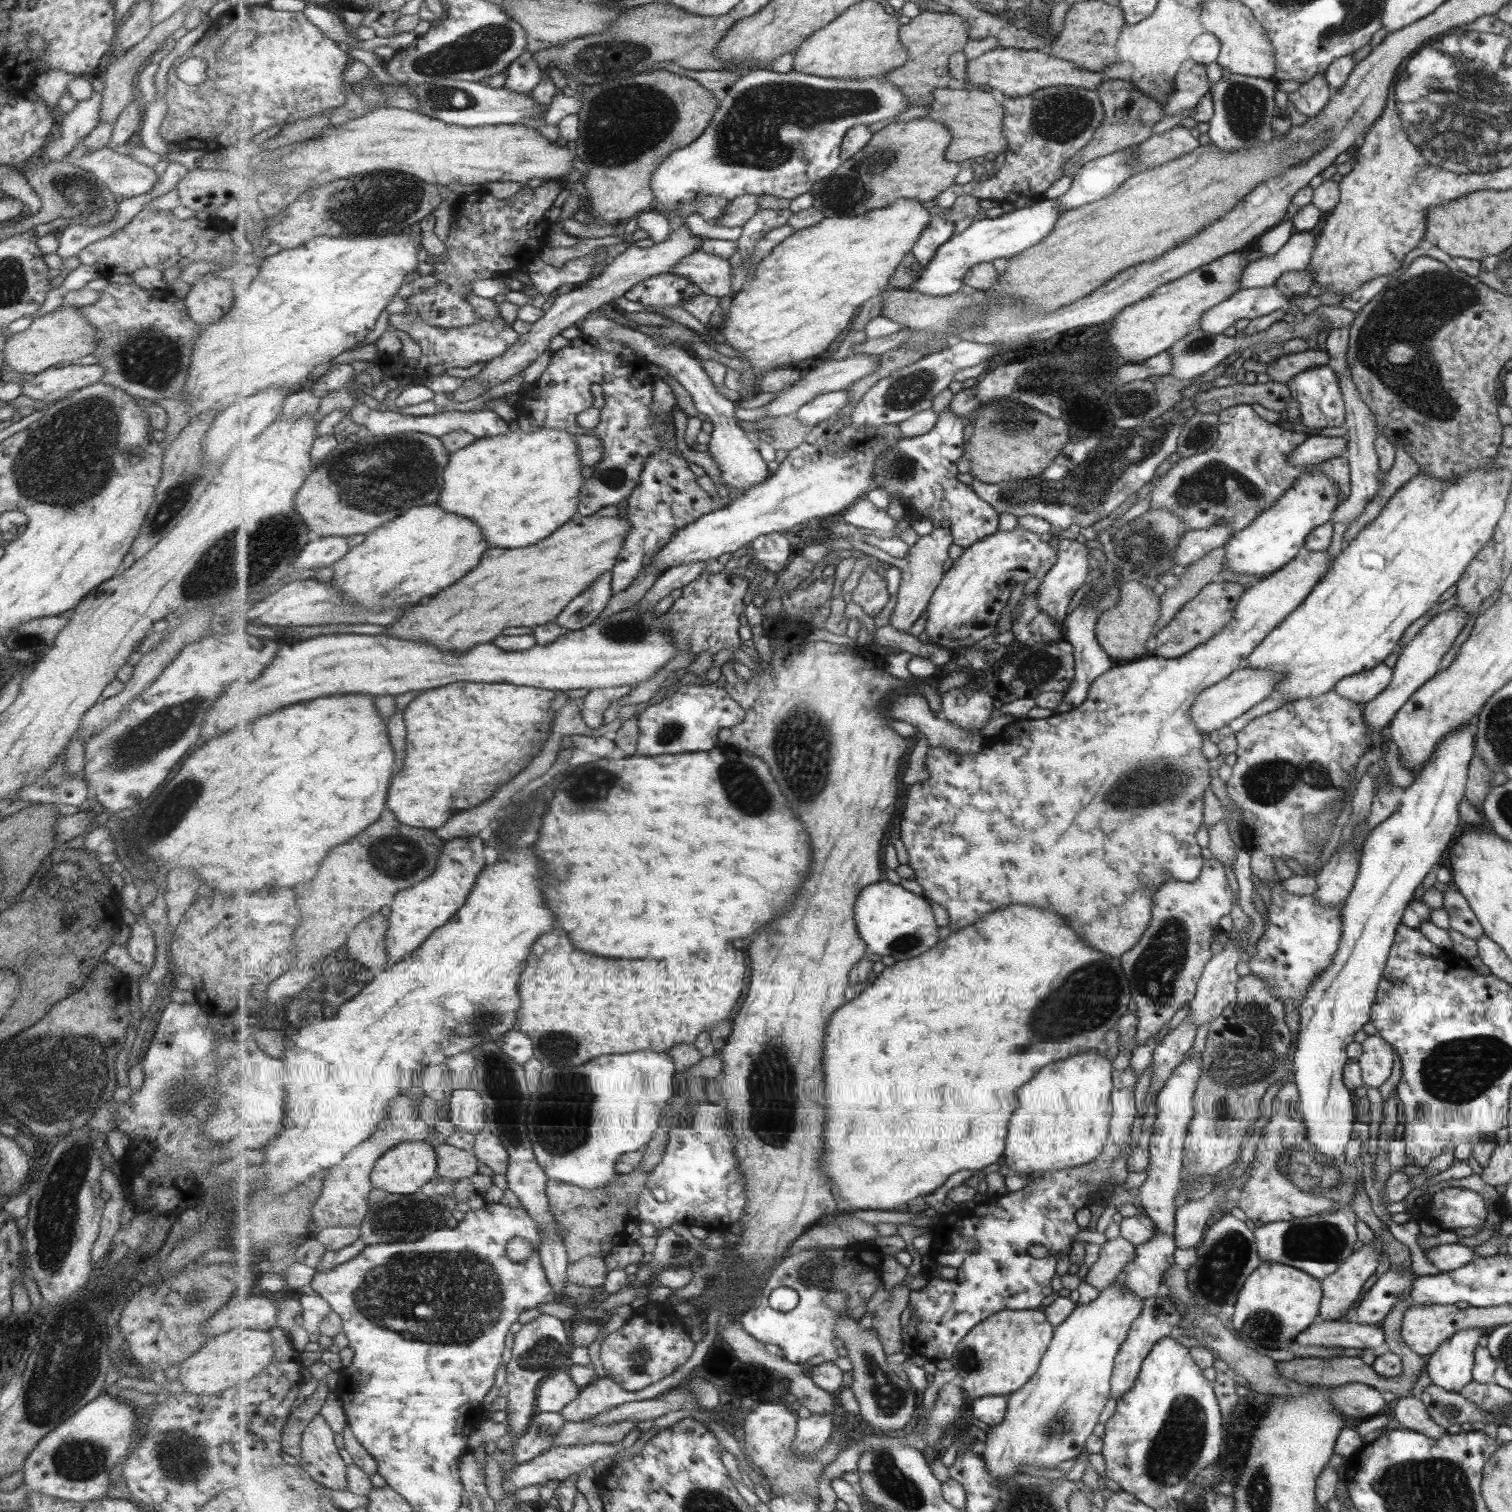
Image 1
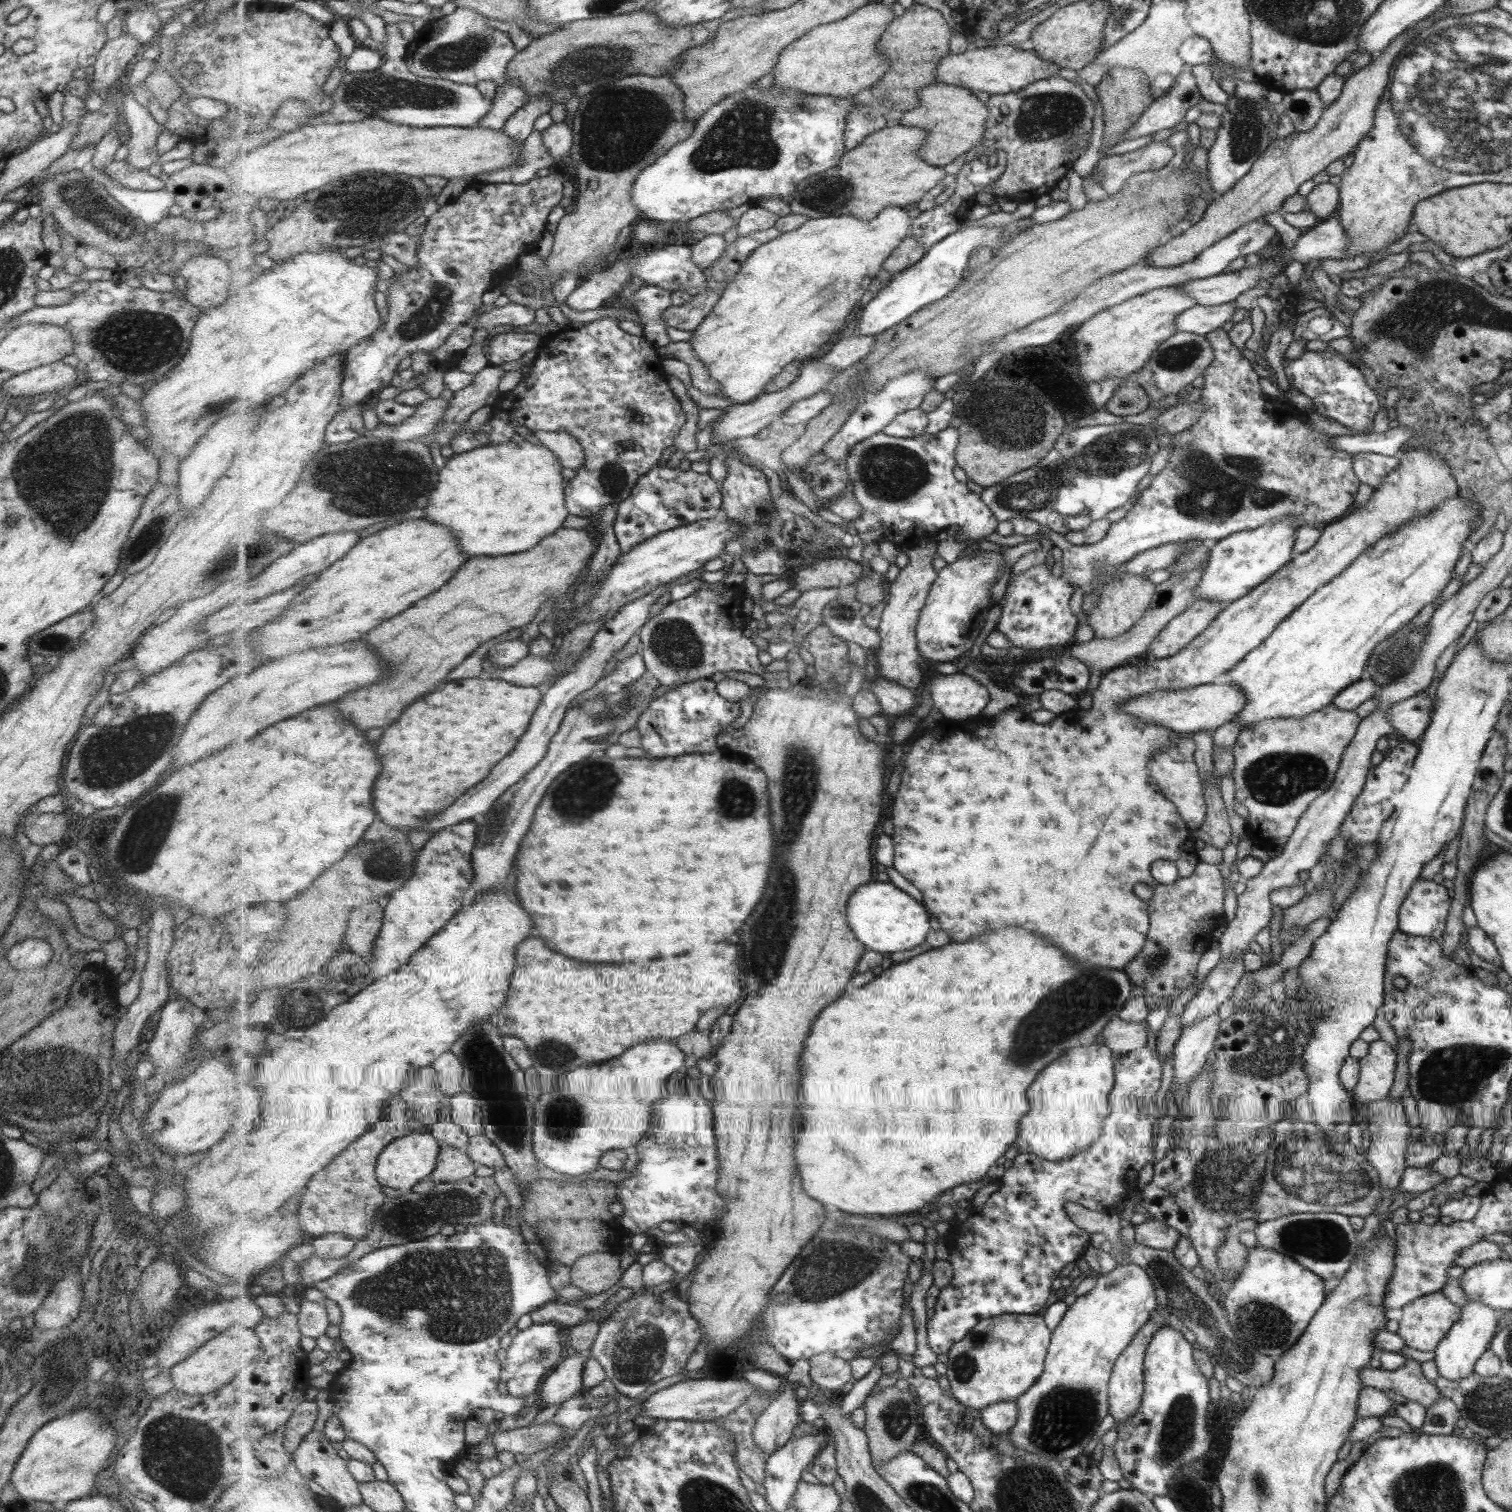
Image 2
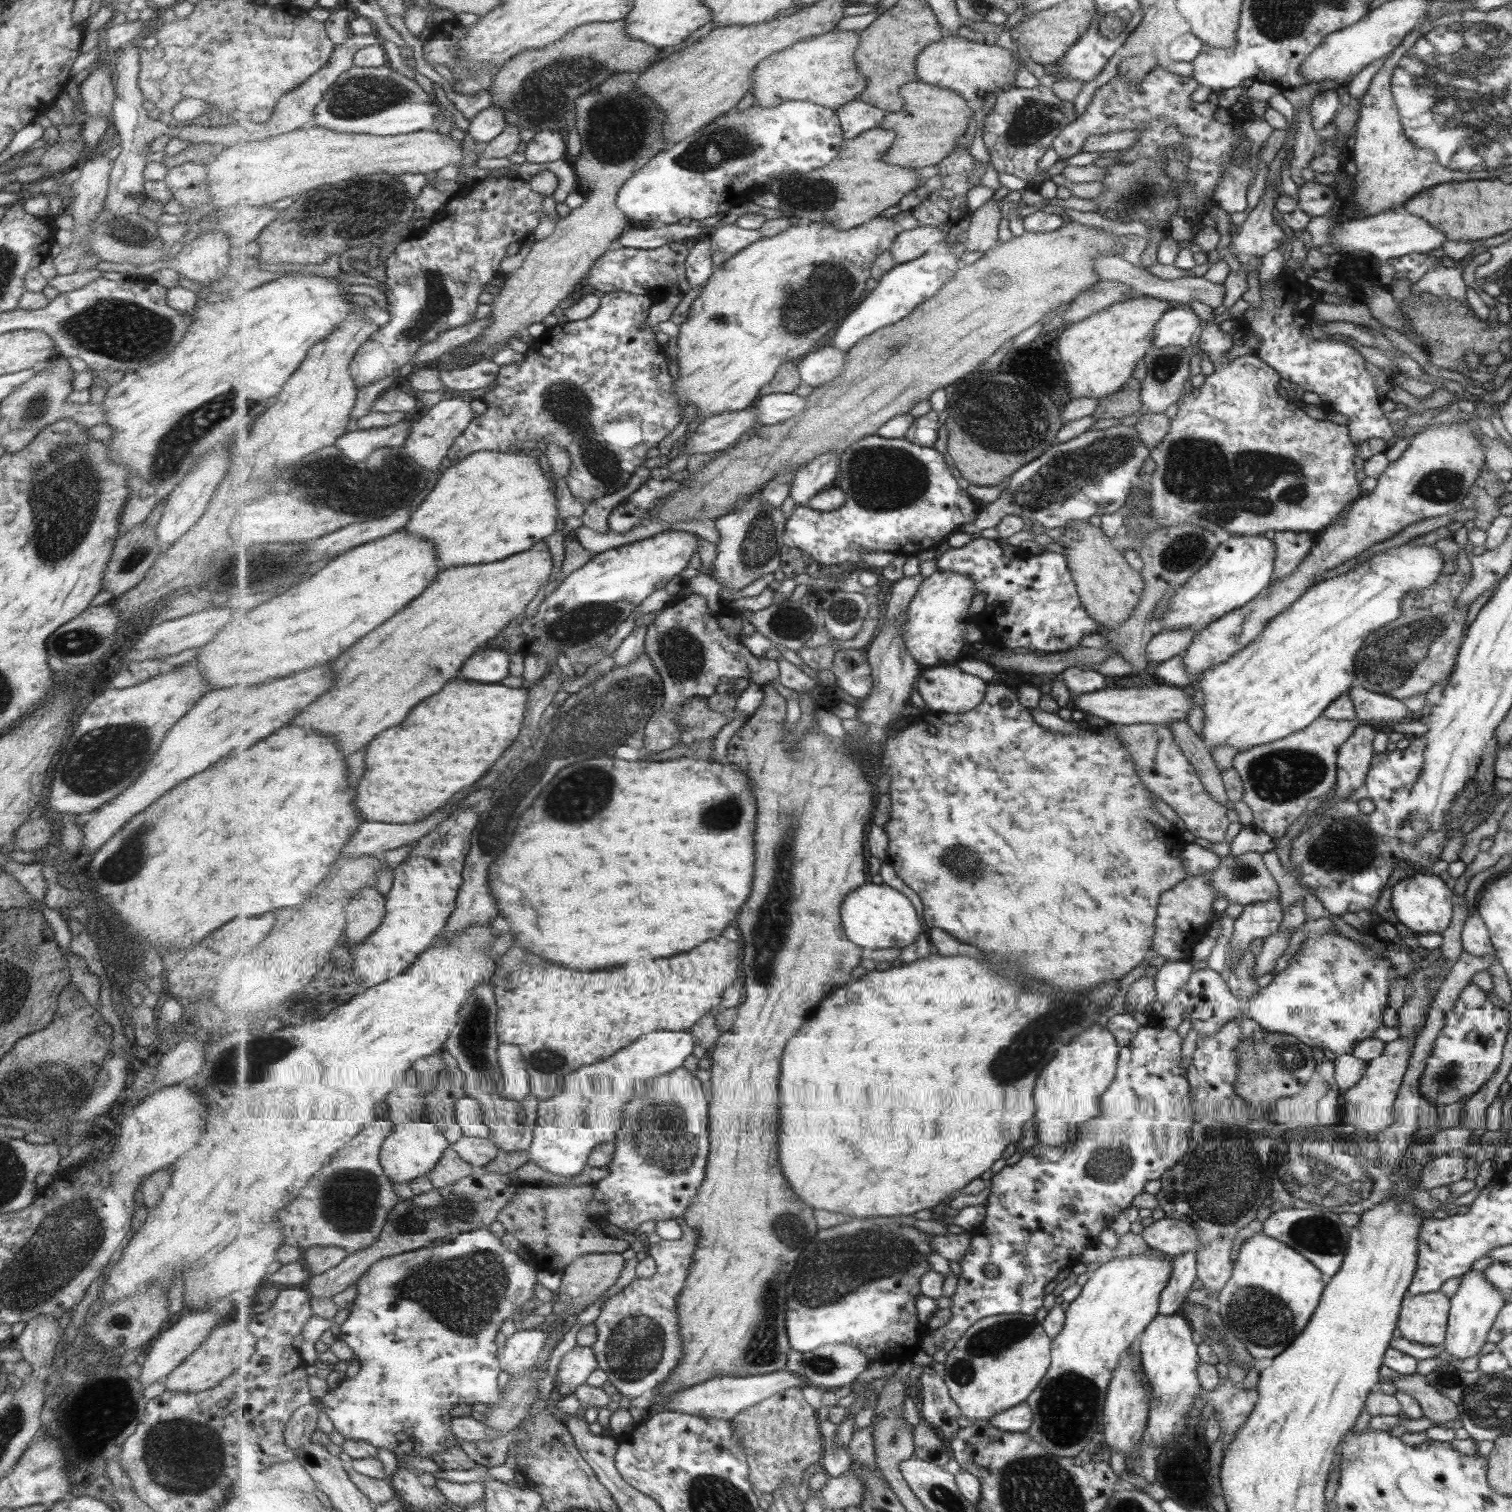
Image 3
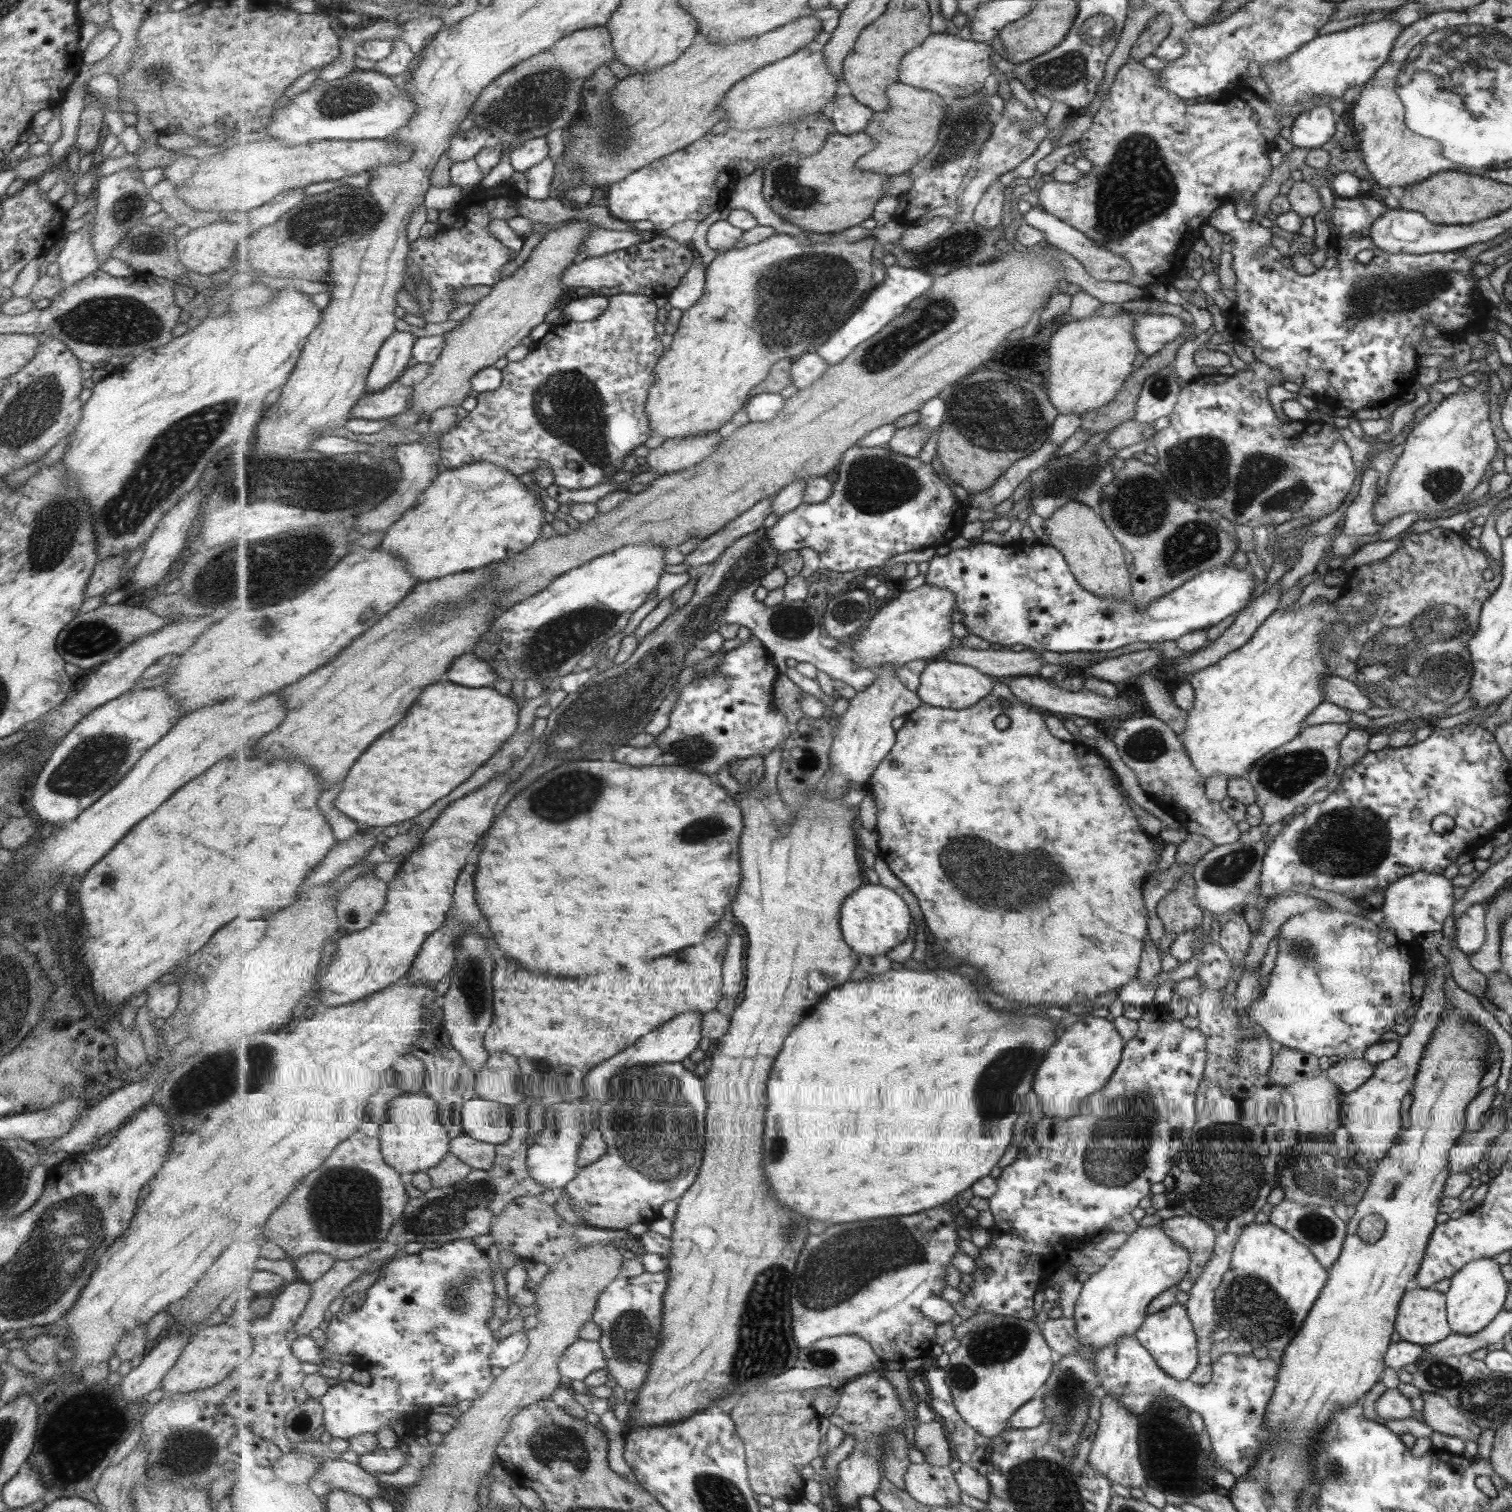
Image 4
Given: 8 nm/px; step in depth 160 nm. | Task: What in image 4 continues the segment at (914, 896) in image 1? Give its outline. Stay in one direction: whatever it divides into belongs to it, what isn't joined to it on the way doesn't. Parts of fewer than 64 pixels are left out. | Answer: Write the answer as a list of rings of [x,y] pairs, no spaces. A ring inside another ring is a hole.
[[[869,884],[857,889],[853,896],[845,902],[843,908],[843,932],[847,944],[857,950],[859,954],[875,956],[875,954],[886,955],[898,944],[903,944],[909,938],[911,930],[912,910],[909,908],[905,899],[891,888],[884,885]]]

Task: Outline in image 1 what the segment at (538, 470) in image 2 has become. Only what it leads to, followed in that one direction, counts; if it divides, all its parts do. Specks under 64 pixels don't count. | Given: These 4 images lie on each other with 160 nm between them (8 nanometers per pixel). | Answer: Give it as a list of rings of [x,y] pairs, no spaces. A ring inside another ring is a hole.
[[[538,426],[532,432],[518,429],[504,435],[476,439],[470,445],[451,452],[450,463],[443,472],[446,483],[439,504],[449,512],[475,520],[483,528],[491,546],[525,548],[549,538],[580,512],[581,491],[586,479],[576,435],[567,429]]]

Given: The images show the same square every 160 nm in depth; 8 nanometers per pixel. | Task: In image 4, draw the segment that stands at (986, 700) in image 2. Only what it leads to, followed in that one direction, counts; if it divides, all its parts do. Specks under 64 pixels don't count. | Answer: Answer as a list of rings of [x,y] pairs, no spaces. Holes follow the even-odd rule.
[[[945,658],[931,660],[922,672],[917,693],[925,704],[937,708],[965,709],[975,706],[996,687],[992,677],[966,664],[959,664]]]

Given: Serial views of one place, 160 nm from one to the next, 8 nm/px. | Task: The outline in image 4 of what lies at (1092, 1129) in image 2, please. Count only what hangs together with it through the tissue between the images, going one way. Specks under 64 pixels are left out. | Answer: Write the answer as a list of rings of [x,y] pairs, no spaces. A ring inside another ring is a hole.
[[[1085,1015],[1061,1032],[1061,1037],[1044,1053],[1041,1068],[1037,1071],[1034,1082],[1033,1091],[1036,1093],[1043,1116],[1053,1120],[1067,1120],[1081,1114],[1088,1096],[1099,1091],[1111,1078],[1116,1070],[1115,1066],[1119,1066],[1123,1048],[1123,1040],[1119,1037],[1113,1023],[1103,1017]]]

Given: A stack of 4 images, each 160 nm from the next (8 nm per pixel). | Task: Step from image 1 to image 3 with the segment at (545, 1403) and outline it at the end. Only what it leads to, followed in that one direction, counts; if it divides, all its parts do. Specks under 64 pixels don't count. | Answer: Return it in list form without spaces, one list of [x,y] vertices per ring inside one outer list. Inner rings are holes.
[[[578,1344],[564,1355],[558,1366],[556,1387],[566,1384],[575,1390],[585,1385],[593,1372],[599,1368],[599,1361],[592,1347],[582,1347]]]

